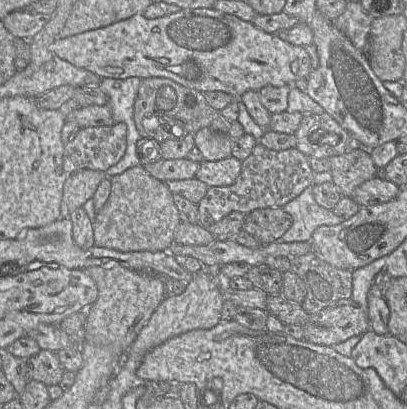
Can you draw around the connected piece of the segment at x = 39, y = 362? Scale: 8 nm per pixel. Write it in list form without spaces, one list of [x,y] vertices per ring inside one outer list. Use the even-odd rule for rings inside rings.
[[[41,349],[36,355],[24,359],[27,376],[46,386],[59,385],[65,369],[57,353]]]

